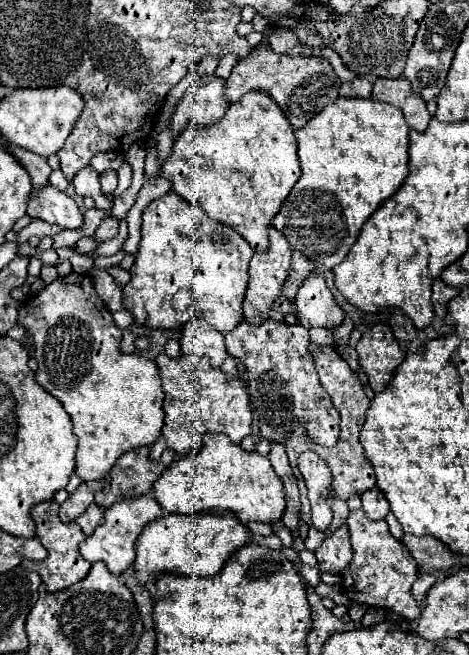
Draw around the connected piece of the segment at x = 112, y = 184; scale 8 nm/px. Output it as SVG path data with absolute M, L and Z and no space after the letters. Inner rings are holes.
M107 169L107 171L99 177L99 181L101 181L101 191L103 191L105 195L109 195L109 193L113 193L113 191L117 189L117 173L115 173L113 169Z

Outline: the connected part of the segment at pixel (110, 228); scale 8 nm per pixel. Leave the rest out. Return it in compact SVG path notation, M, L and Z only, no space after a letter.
M105 217L105 219L101 221L101 225L99 225L99 229L95 231L93 237L101 239L101 241L107 241L107 239L115 237L117 233L119 233L119 221L117 221L115 217Z

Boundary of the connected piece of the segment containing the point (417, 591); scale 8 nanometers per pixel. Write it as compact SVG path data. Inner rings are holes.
M420 573L417 581L412 586L412 595L418 602L424 600L427 591L435 583L436 576L434 573Z

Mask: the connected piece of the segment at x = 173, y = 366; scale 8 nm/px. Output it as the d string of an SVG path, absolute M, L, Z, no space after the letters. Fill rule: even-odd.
M159 353L155 363L159 367L165 393L165 425L161 437L151 447L149 457L153 461L157 461L165 449L173 449L179 455L195 453L205 433L223 433L235 445L241 445L243 437L251 433L251 407L241 379L233 381L229 375L223 375L223 371L213 367L207 357L181 355L171 359L165 353Z

